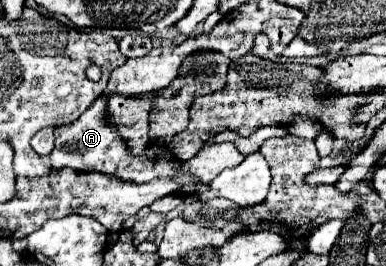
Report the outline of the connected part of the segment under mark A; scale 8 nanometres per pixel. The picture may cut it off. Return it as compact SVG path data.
M97 98L75 122L67 126L55 128L55 148L49 154L51 166L55 170L71 168L75 172L103 172L120 176L123 180L146 183L154 178L177 178L177 182L193 182L187 174L177 174L177 166L181 164L167 148L163 146L149 146L145 154L133 156L121 138L117 138L117 130L105 118L105 102L107 98Z

